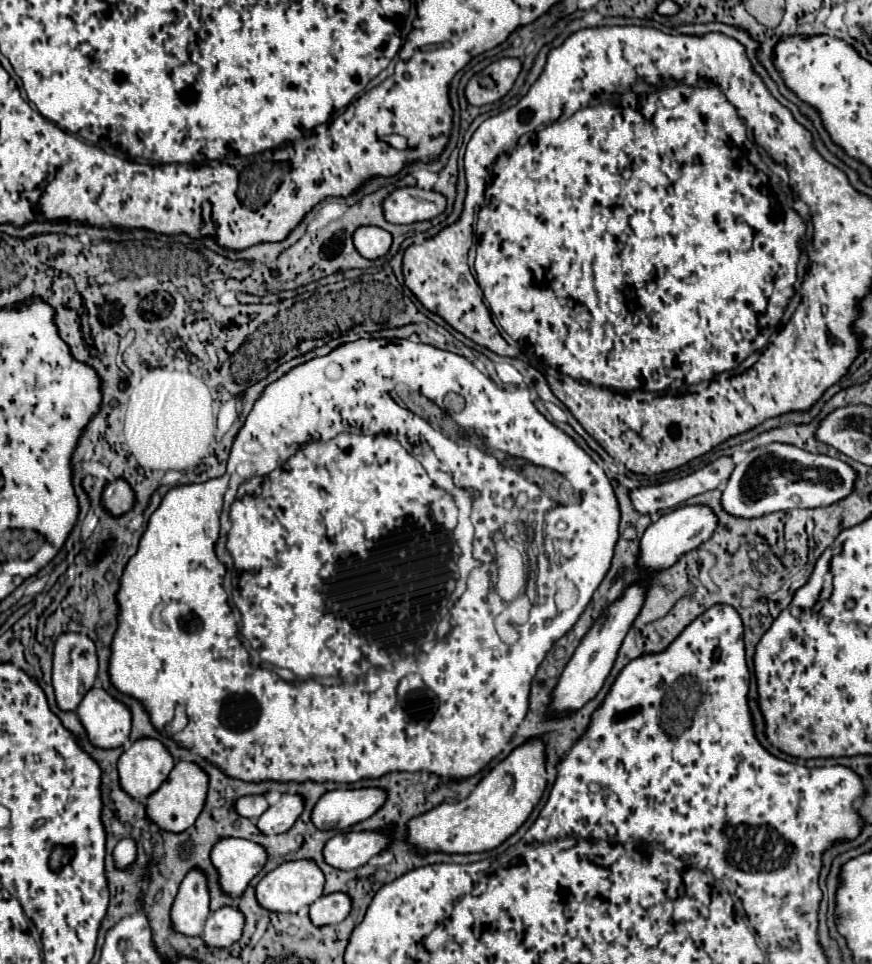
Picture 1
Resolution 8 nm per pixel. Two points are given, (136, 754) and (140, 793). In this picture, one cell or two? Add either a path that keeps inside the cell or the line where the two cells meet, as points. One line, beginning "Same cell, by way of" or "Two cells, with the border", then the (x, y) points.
Same cell, by way of (141, 774)

